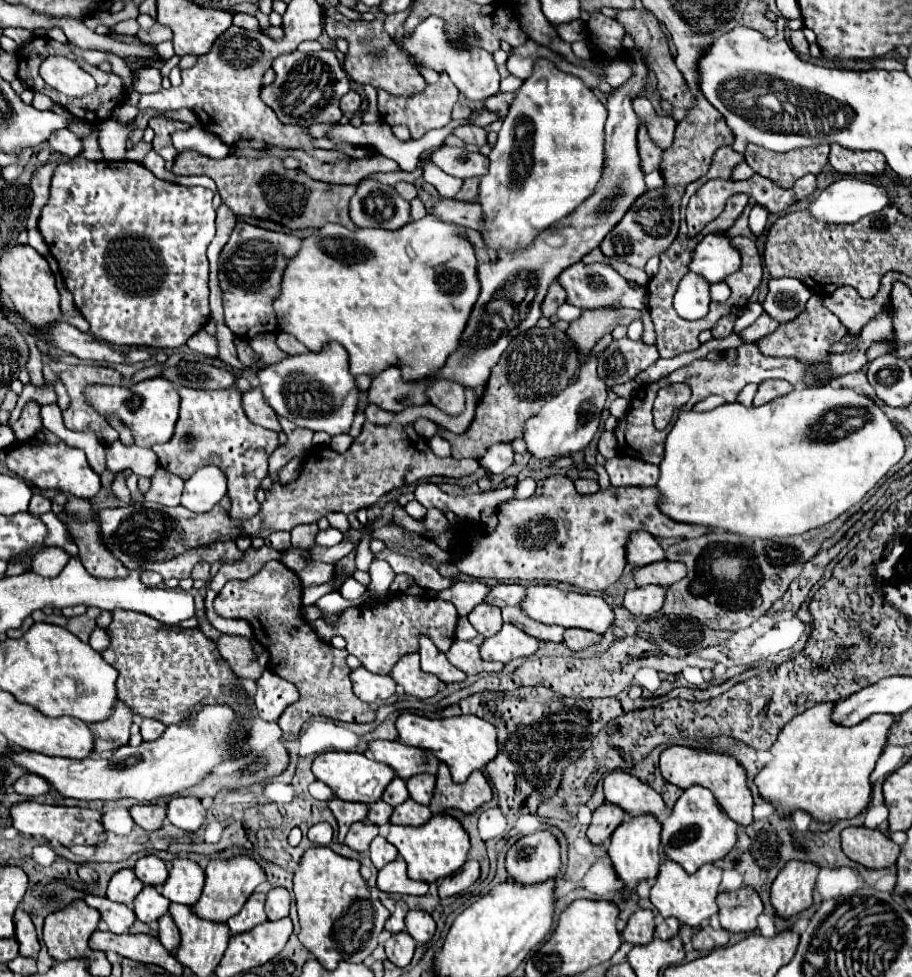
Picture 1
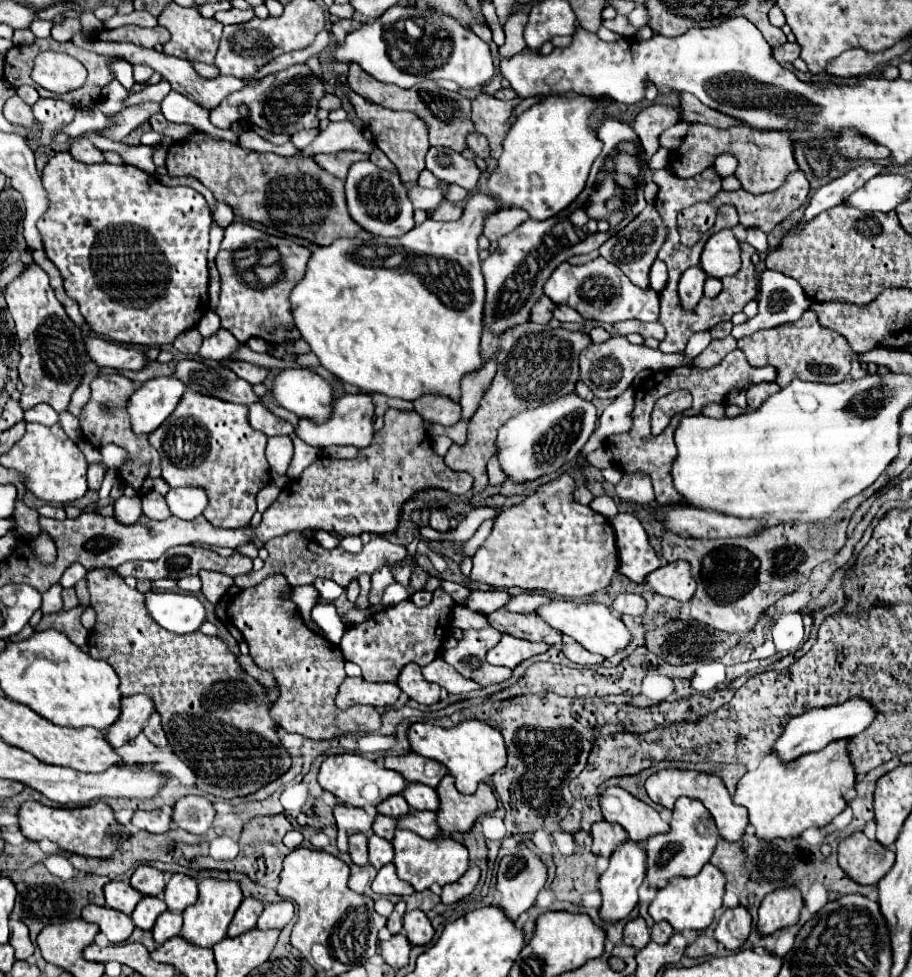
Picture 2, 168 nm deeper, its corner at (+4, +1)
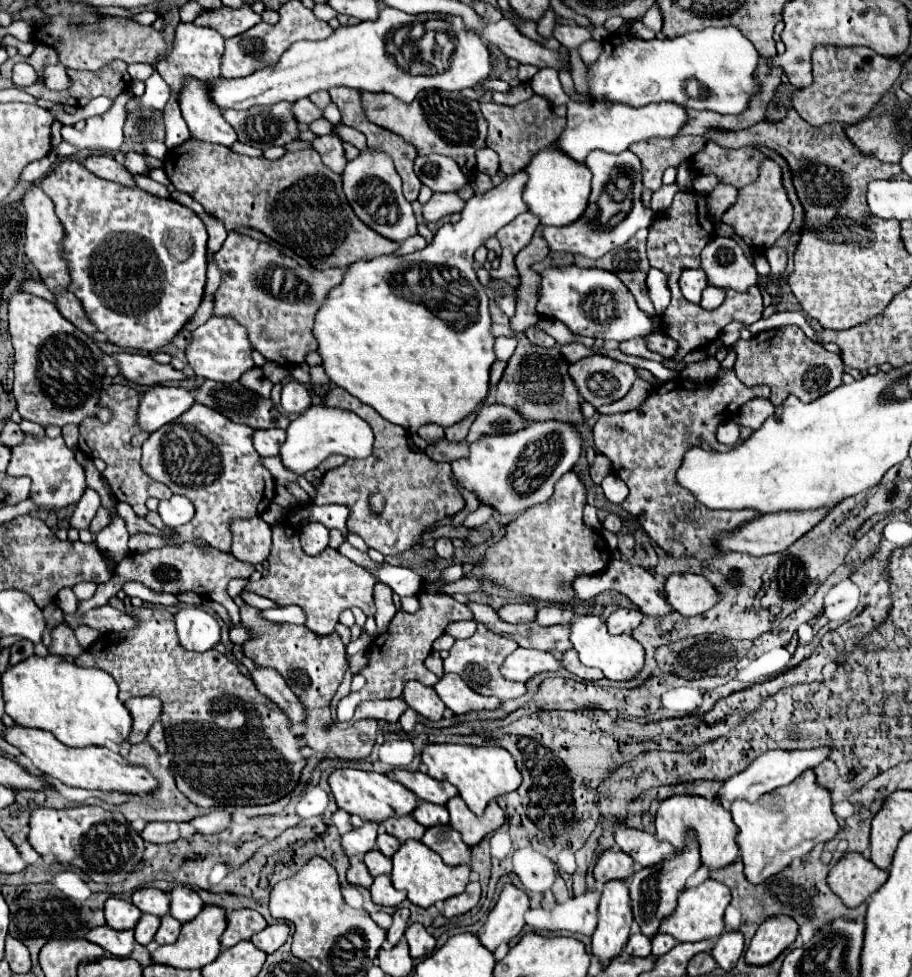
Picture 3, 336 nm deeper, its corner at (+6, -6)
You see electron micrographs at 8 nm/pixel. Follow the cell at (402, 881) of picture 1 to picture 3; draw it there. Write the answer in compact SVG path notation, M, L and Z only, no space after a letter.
M385 874L375 878L371 886L371 898L375 904L381 904L381 906L399 906L405 900L405 892L395 890L395 886L391 884L391 878Z

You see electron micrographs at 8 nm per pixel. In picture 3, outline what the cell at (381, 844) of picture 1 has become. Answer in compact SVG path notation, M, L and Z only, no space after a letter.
M371 850L365 854L365 866L369 868L371 876L381 876L381 874L391 872L391 860L385 858L383 852L379 852L379 850Z

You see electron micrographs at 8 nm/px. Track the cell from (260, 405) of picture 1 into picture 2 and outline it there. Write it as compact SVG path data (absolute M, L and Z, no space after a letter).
M253 403L249 405L249 421L251 427L265 433L267 437L275 437L275 435L291 435L295 431L295 427L279 417L275 417L271 411L267 411L261 403Z

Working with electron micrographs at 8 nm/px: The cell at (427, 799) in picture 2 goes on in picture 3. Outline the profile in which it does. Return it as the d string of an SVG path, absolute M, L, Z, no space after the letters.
M419 802L413 818L423 824L425 828L435 826L435 824L447 824L449 822L449 812L445 806L435 806L435 804L427 804L427 802Z

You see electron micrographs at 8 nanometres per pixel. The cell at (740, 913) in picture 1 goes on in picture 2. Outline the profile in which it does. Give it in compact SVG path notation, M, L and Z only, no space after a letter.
M745 907L725 909L715 927L715 939L727 949L737 951L751 933L751 915Z

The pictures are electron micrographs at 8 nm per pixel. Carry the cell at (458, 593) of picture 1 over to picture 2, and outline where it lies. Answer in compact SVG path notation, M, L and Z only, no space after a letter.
M495 589L495 591L471 591L469 605L465 605L465 607L469 607L471 611L489 615L489 613L505 607L507 603L509 603L509 593L507 591L501 591L501 589Z

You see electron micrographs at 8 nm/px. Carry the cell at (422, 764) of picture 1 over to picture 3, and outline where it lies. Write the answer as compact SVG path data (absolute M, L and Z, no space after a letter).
M393 770L393 778L401 782L405 788L409 788L413 794L417 794L419 800L433 802L433 804L445 804L451 796L457 794L457 790L447 784L439 782L423 772L409 772L409 770Z

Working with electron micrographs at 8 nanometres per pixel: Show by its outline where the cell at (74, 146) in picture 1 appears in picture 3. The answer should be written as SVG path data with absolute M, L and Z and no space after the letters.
M93 154L93 156L87 156L83 160L83 166L93 172L95 176L99 178L105 178L105 180L113 180L113 182L119 182L123 186L135 186L131 174L125 170L125 166L117 164L111 156L107 154Z

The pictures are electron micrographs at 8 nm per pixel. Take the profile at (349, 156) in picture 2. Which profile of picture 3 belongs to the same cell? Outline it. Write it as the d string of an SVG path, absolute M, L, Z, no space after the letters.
M329 134L329 136L319 136L317 140L313 140L313 148L319 152L323 164L327 168L331 168L333 172L341 174L343 168L347 166L347 158L345 158L345 150L343 150L343 142L339 136Z

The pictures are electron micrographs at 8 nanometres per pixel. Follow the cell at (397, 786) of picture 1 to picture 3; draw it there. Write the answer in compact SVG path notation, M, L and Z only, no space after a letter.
M395 816L391 820L383 820L381 822L381 828L387 832L387 834L393 834L395 838L399 838L401 842L403 840L421 840L425 828L415 822L413 816Z

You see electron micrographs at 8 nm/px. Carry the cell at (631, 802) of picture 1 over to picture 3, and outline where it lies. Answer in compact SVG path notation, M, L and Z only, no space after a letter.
M629 824L615 826L615 842L641 866L653 866L667 860L673 854L671 844L659 840L655 834L631 828Z

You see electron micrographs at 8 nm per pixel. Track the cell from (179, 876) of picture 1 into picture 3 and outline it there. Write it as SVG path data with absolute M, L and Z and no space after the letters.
M175 886L171 890L171 906L169 906L169 914L173 918L177 918L179 922L189 922L193 920L203 908L203 900L199 898L199 894L189 888L189 886Z

